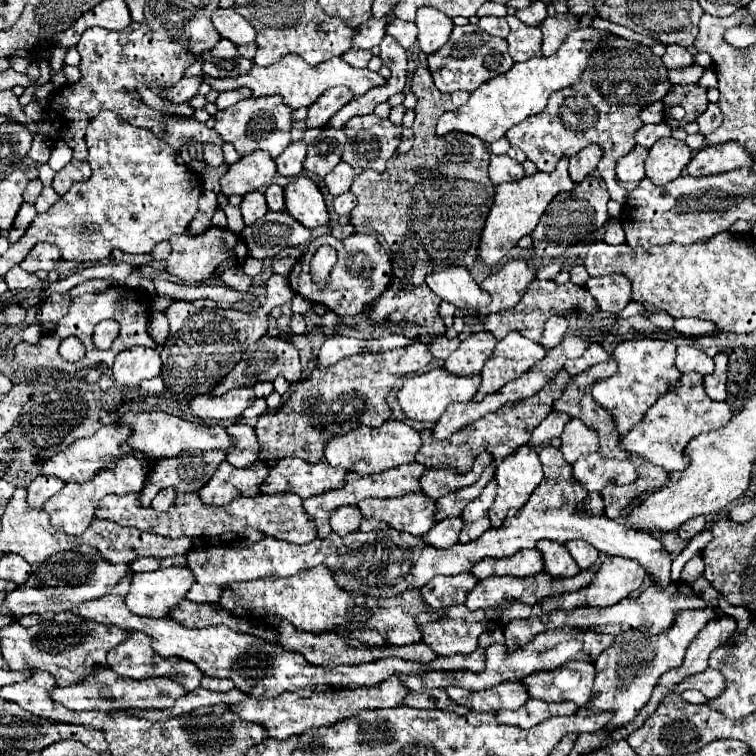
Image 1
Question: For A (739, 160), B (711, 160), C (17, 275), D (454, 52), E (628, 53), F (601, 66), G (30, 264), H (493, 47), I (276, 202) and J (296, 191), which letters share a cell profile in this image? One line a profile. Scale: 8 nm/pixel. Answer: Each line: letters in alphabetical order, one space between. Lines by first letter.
A B
C
D H
E F
G
I
J

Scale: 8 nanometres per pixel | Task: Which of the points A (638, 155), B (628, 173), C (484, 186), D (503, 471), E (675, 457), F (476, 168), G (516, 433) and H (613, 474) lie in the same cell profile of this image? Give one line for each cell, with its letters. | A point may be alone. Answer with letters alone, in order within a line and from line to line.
A B
C F
D
E
G
H

